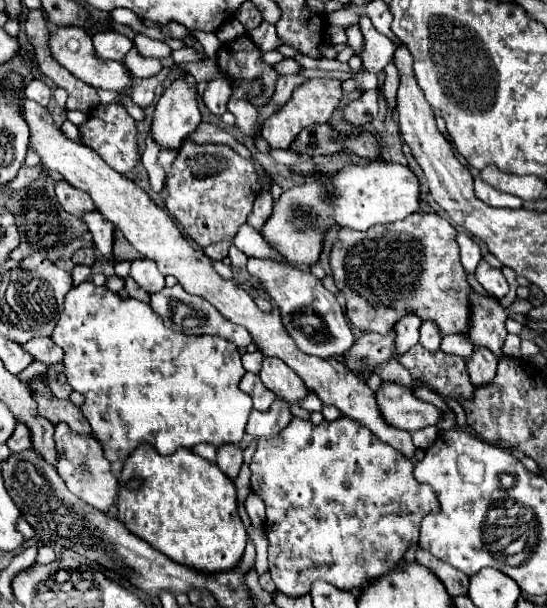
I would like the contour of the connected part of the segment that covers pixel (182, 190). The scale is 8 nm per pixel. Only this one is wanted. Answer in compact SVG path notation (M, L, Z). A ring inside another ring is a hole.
M186 141L166 173L166 209L198 247L232 241L252 211L252 203L266 191L254 163L238 155L230 145L196 145ZM262 191L262 193L260 193Z

